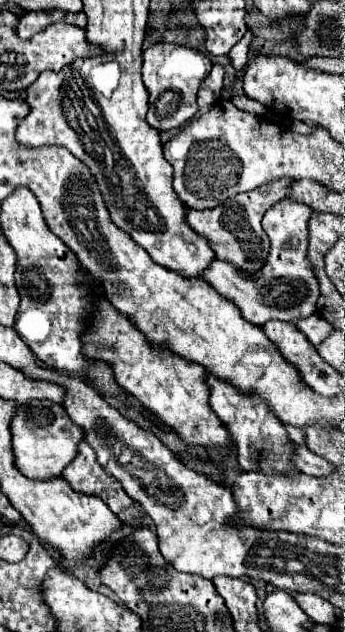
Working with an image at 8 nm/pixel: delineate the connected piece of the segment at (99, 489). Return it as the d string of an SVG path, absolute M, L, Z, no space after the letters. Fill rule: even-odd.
M84 443L78 451L78 457L62 471L62 477L84 495L100 497L112 513L120 513L124 507L132 505L134 501L126 495L120 481L114 479L98 461L94 449Z

